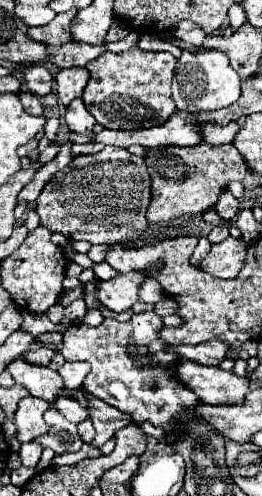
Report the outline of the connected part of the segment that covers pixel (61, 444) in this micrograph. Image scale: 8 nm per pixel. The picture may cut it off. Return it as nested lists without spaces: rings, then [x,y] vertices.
[[[49,408],[45,414],[45,424],[47,432],[43,436],[37,436],[33,442],[51,448],[57,456],[67,454],[67,452],[77,452],[83,446],[83,440],[77,434],[77,424],[65,420],[57,410]]]

